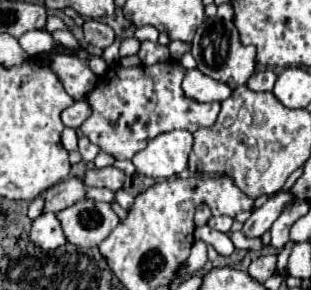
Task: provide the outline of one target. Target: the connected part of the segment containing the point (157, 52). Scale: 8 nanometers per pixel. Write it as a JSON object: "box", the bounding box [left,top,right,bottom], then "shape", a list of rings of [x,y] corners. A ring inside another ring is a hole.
{"box":[139,41,171,65],"shape":[[[143,41],[141,43],[139,57],[141,57],[141,63],[143,65],[155,65],[155,63],[163,63],[163,61],[169,61],[171,59],[169,47],[167,45],[153,43],[153,41]]]}

